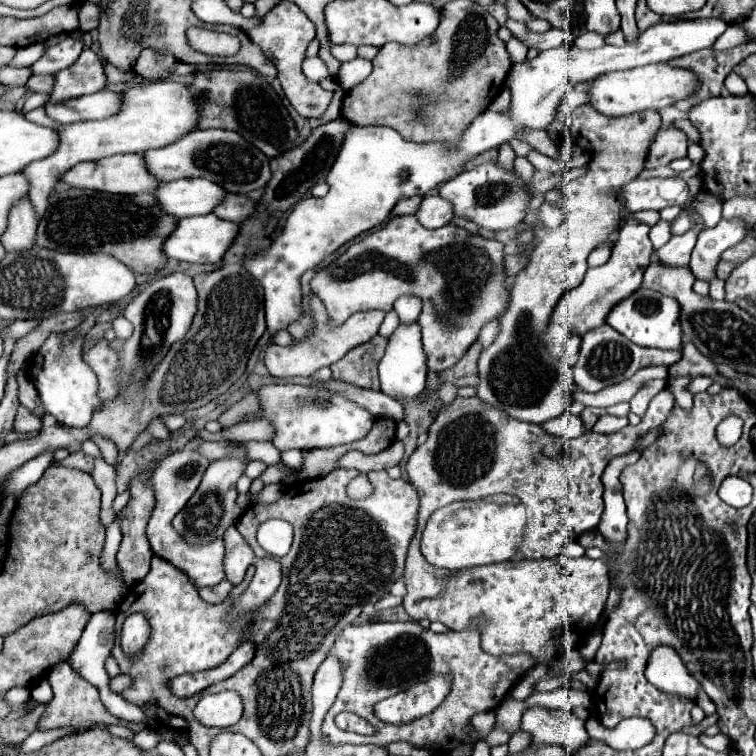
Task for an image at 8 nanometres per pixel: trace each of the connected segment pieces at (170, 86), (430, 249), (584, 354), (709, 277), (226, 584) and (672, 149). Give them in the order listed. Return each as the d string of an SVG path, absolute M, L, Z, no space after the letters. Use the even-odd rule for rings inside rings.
M163 80L129 88L125 92L121 112L111 118L105 118L105 120L89 120L89 122L77 122L77 124L63 126L63 124L57 124L55 120L51 120L43 108L35 108L35 110L27 112L25 118L35 124L41 124L41 126L55 128L61 138L59 150L55 154L47 156L45 160L37 160L23 170L23 174L31 182L29 200L35 208L37 220L41 220L41 216L45 214L45 208L49 204L49 196L53 194L57 182L61 182L61 176L67 170L71 170L75 164L87 162L87 160L95 162L95 160L101 160L101 158L113 156L113 154L127 154L127 152L141 154L141 152L153 150L153 148L163 148L165 144L173 144L173 140L179 140L181 136L197 130L199 112L197 106L193 104L193 98L191 98L187 86L173 80Z
M397 216L361 242L351 244L327 268L317 270L311 290L321 298L335 324L343 324L351 314L361 310L387 312L403 294L415 294L423 302L431 300L435 314L455 324L459 332L457 336L433 336L429 330L423 330L427 368L443 372L463 358L483 324L505 312L509 290L503 274L503 256L503 244L497 240L469 234L453 224L427 230L415 216ZM489 282L495 282L495 286ZM477 314L479 324L475 324Z
M603 324L601 328L595 328L595 330L591 330L591 332L587 332L583 336L579 360L575 364L573 382L575 382L577 388L581 388L585 392L599 392L599 390L603 390L607 386L613 386L613 384L619 384L619 382L631 378L637 370L641 370L645 366L655 366L655 364L671 366L679 358L681 358L679 350L673 352L673 350L637 346L637 344L629 342L625 336L621 336L617 330L613 330L611 326Z
M721 220L715 228L705 228L691 254L689 268L693 270L697 280L709 282L711 298L723 300L723 280L717 276L717 264L721 260L721 252L739 244L745 238L745 224L741 220Z
M223 580L221 584L215 584L213 588L197 588L197 590L199 590L199 596L203 600L207 600L209 604L219 604L227 598L231 588L233 588L233 584L229 580Z
M661 128L649 148L647 162L651 160L661 160L663 164L669 164L675 158L685 158L687 156L687 134L679 128Z

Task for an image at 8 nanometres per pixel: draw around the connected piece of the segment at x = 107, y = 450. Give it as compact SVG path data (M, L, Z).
M95 435L92 436L90 440L97 444L102 454L103 460L105 460L107 464L111 464L111 466L117 466L118 452L116 446L113 444L111 440L109 440L109 438Z

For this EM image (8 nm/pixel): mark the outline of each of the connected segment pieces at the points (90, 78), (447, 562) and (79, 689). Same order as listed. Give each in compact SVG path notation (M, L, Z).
M85 48L73 66L55 72L53 78L55 84L49 96L51 104L61 104L65 100L93 94L105 88L103 64L91 48Z
M507 494L471 502L453 502L439 508L429 518L421 538L421 552L431 564L445 570L505 562L517 554L517 548L525 534L525 524L525 506Z
M59 662L51 668L47 676L51 688L53 688L53 700L47 704L45 714L39 720L37 730L53 730L53 728L73 728L73 730L87 730L95 724L117 724L119 720L105 712L105 706L99 700L97 688L93 688L89 682L79 678L67 662Z

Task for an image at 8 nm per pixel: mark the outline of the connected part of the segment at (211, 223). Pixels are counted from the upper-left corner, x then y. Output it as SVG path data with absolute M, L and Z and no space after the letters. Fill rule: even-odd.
M215 214L181 218L175 232L165 240L163 250L165 250L167 258L195 262L195 264L219 264L223 260L225 252L229 250L231 242L237 238L237 232L239 232L239 224L221 220Z

